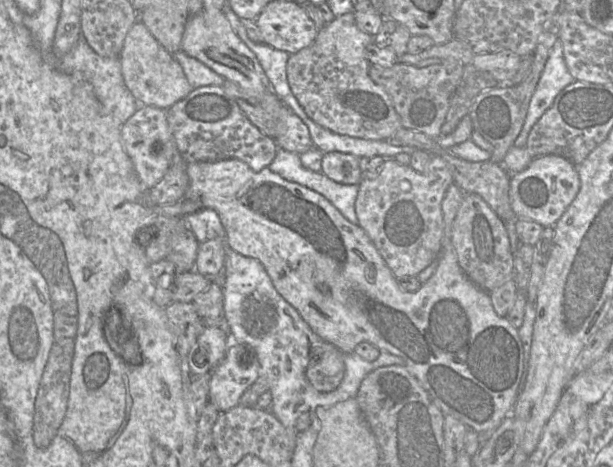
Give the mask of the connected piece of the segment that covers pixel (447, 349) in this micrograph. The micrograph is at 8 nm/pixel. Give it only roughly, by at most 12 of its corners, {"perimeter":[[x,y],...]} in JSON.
{"perimeter":[[238,159],[184,199],[343,353],[400,357],[478,434],[513,410],[518,328],[459,265],[406,292],[321,194]]}

